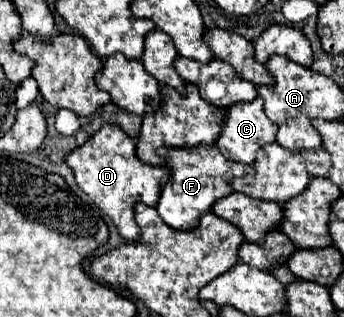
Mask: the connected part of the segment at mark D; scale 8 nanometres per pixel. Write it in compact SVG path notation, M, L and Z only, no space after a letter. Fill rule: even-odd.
M103 124L83 146L73 148L65 162L71 166L79 188L113 220L121 238L127 242L139 238L133 204L143 202L155 206L159 200L159 186L163 184L163 178L167 178L167 170L163 170L163 166L141 162L135 154L135 142L117 124Z

